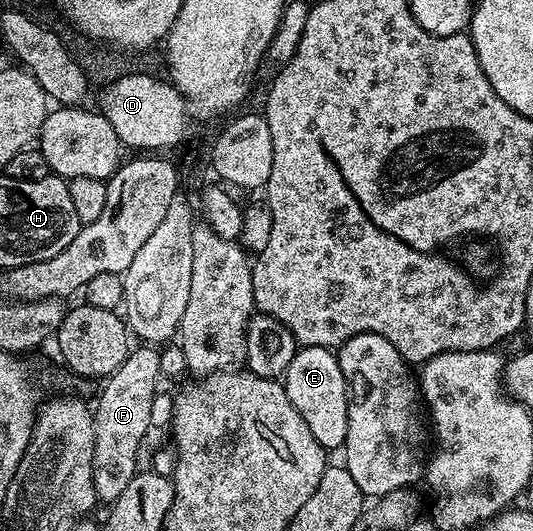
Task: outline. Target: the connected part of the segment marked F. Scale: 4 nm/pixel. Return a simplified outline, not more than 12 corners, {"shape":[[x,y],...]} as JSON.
{"shape":[[138,344],[94,412],[94,487],[112,504],[139,473],[162,356]]}

